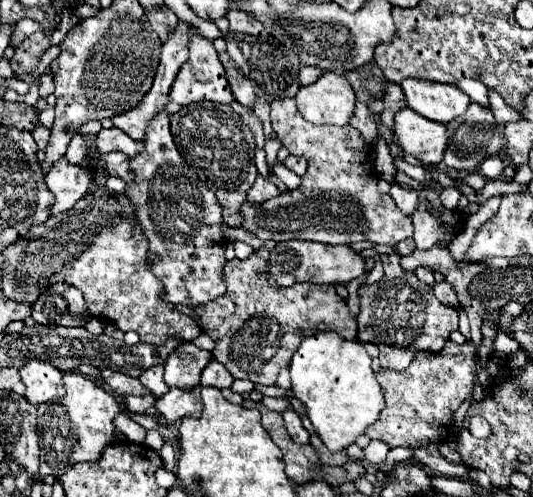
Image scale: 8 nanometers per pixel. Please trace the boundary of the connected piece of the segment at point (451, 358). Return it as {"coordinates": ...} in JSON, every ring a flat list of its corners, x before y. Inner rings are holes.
{"coordinates":[[447,341,445,349,439,355,427,355,419,351,413,363,401,373,383,368,374,371,383,391,385,409,381,411,379,421,367,427,365,435,369,439,381,439,391,447,419,445,419,449,415,451,417,463,421,463,429,471,435,471,435,475,449,475,449,477,461,477,461,479,467,477,469,469,463,467,461,463,449,463,439,453,437,447,443,441,441,435,445,435,447,431,445,427,449,427,453,411,465,401,467,395,473,393,473,379,475,379,473,355,475,355,473,343,457,345,453,341]]}

